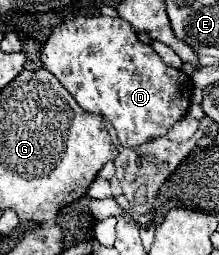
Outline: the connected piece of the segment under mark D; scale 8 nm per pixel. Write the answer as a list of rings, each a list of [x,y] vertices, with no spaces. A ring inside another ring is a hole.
[[[76,16],[62,22],[60,26],[54,26],[42,48],[40,60],[44,68],[50,70],[60,80],[60,84],[74,96],[84,112],[98,114],[116,128],[118,140],[126,148],[136,148],[148,142],[148,138],[166,136],[172,124],[178,122],[190,106],[190,94],[194,88],[192,80],[182,70],[166,66],[148,44],[142,44],[136,38],[132,26],[122,18]]]

